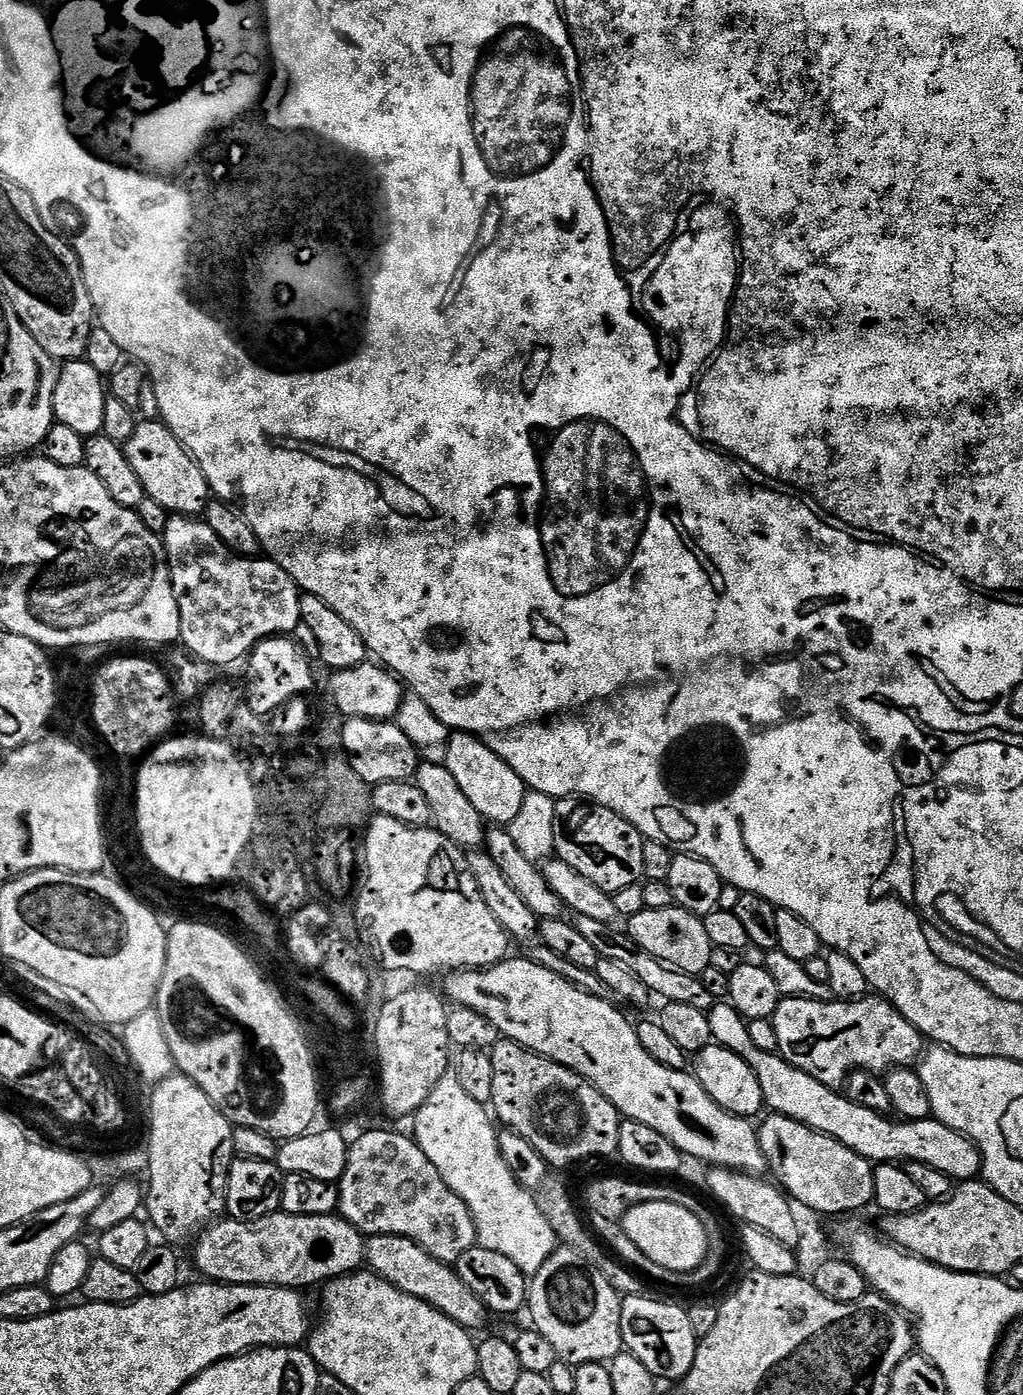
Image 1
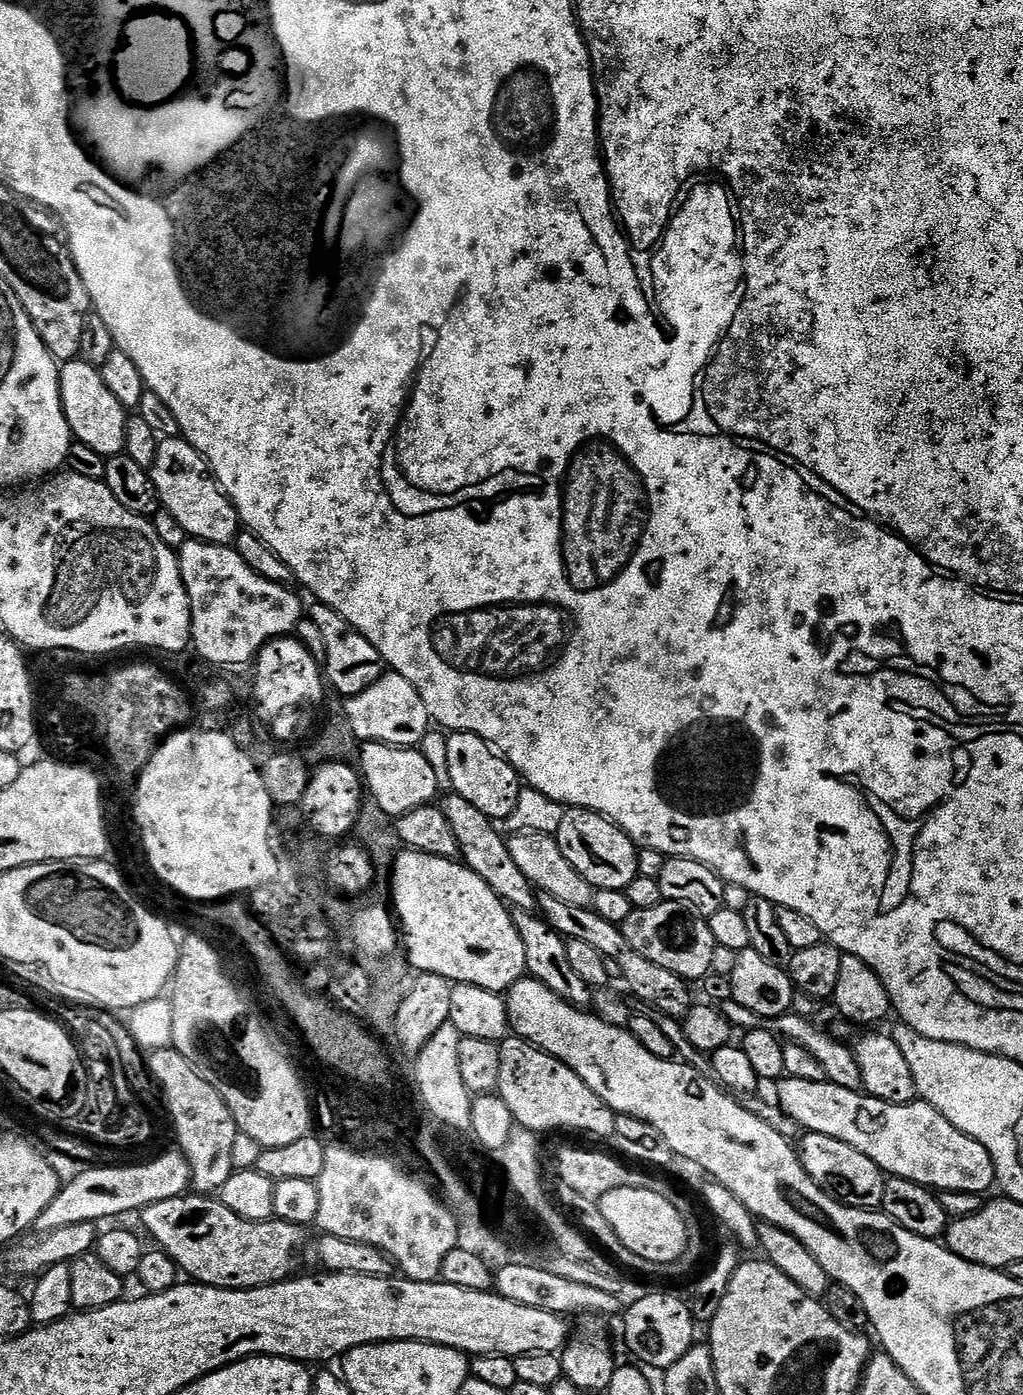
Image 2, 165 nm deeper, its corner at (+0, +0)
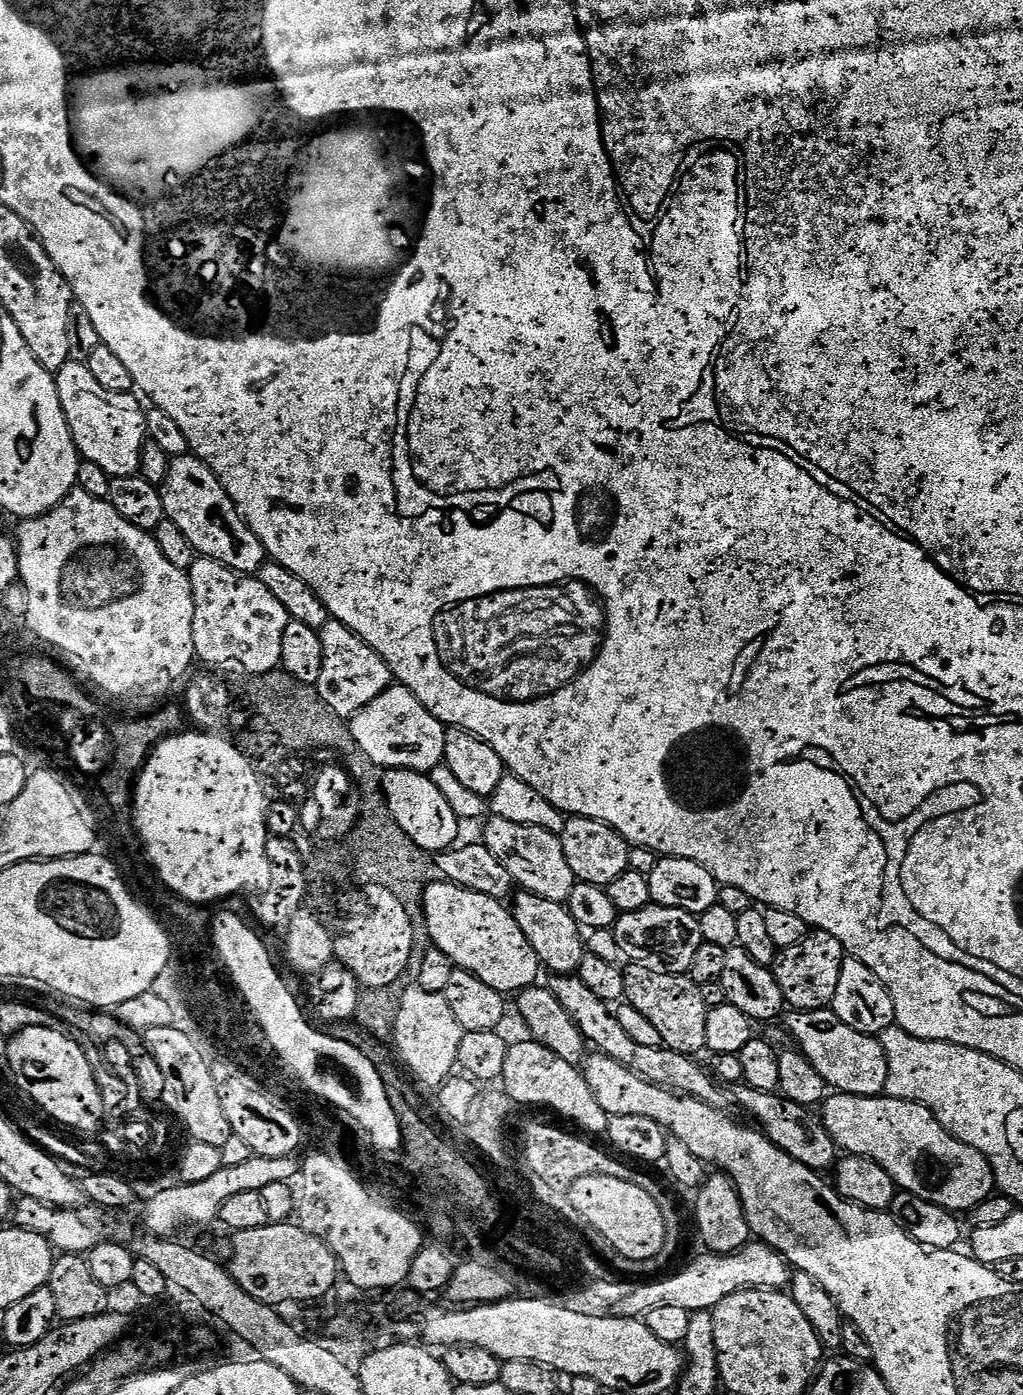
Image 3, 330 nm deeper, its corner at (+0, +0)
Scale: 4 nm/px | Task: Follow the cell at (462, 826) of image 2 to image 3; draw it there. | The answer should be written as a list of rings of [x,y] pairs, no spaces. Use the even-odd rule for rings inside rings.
[[[523,890],[517,891],[515,898],[514,915],[516,921],[522,934],[526,934],[526,938],[541,965],[547,971],[549,968],[556,976],[570,976],[579,973],[580,963],[586,954],[586,940],[582,935],[580,924],[570,914],[567,903],[559,904]]]

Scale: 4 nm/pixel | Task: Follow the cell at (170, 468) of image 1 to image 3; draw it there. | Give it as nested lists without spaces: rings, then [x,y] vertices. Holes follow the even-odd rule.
[[[194,454],[187,456],[177,456],[170,466],[170,474],[162,486],[164,493],[164,515],[172,520],[190,538],[200,556],[208,556],[212,560],[222,562],[226,567],[234,569],[236,572],[245,574],[259,573],[266,563],[266,553],[264,544],[254,534],[254,530],[244,520],[235,500],[230,498],[230,494],[222,486],[222,482],[210,470],[210,466],[203,460],[199,460]]]

